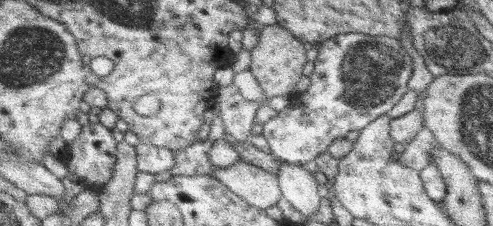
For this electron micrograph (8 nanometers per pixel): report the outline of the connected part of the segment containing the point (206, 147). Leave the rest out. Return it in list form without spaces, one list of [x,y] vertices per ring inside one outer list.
[[[206,139],[198,140],[194,145],[178,151],[178,166],[170,173],[172,176],[204,175],[212,176],[218,167],[211,159],[213,146],[217,141]]]

